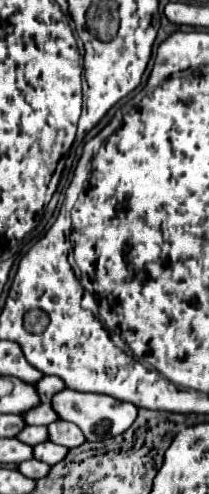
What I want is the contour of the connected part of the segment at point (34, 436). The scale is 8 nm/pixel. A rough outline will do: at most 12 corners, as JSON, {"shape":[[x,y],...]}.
{"shape":[[25,427],[17,437],[29,445],[47,441],[47,427]]}

